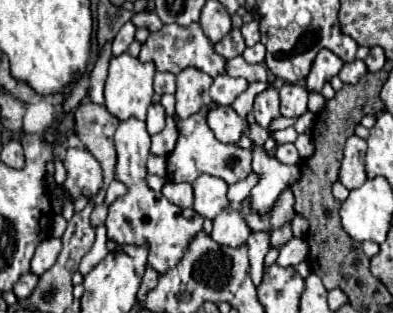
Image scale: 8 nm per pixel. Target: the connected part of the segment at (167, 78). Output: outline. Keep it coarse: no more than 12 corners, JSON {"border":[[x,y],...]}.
{"border":[[157,72],[157,94],[175,94],[175,74]]}

